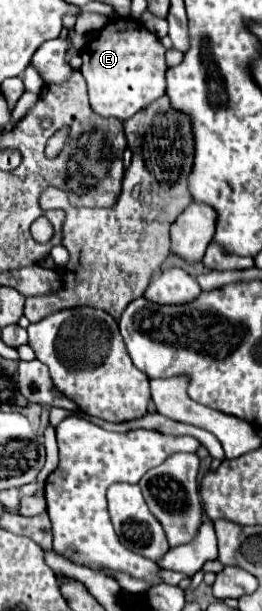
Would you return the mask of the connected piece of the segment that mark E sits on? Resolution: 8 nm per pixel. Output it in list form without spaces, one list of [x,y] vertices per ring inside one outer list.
[[[131,17],[109,21],[81,51],[81,59],[81,75],[87,81],[91,109],[101,117],[127,121],[165,95],[165,47],[157,35]]]

